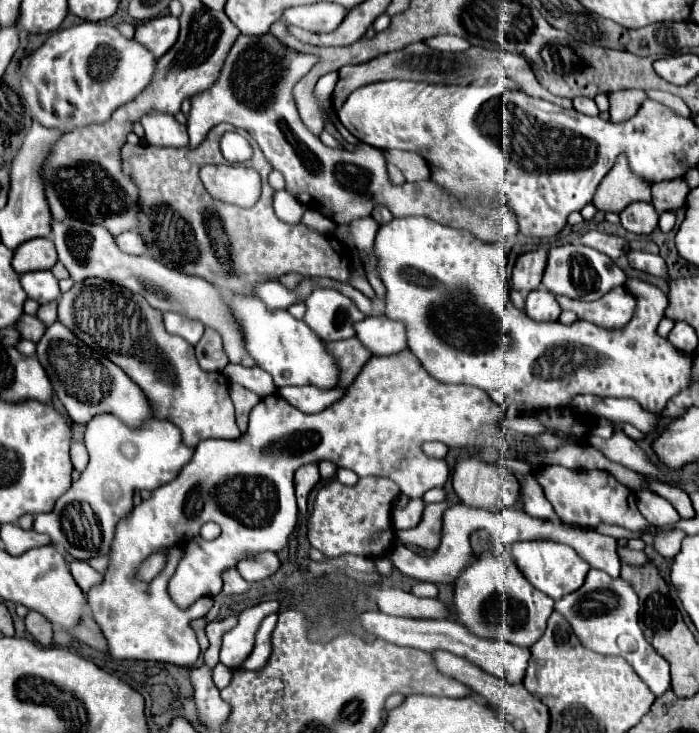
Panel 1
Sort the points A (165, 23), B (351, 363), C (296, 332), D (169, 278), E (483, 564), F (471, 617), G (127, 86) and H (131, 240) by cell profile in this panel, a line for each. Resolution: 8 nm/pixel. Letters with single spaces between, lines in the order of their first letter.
A
B
C
D
E F
G
H

